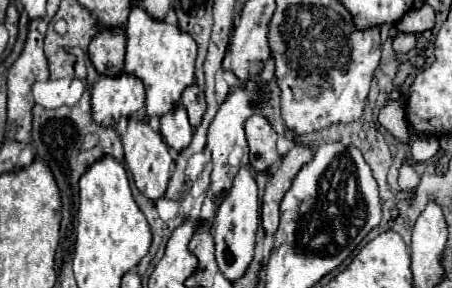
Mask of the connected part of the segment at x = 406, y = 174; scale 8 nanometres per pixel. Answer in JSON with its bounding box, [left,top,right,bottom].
[399,160,419,190]

